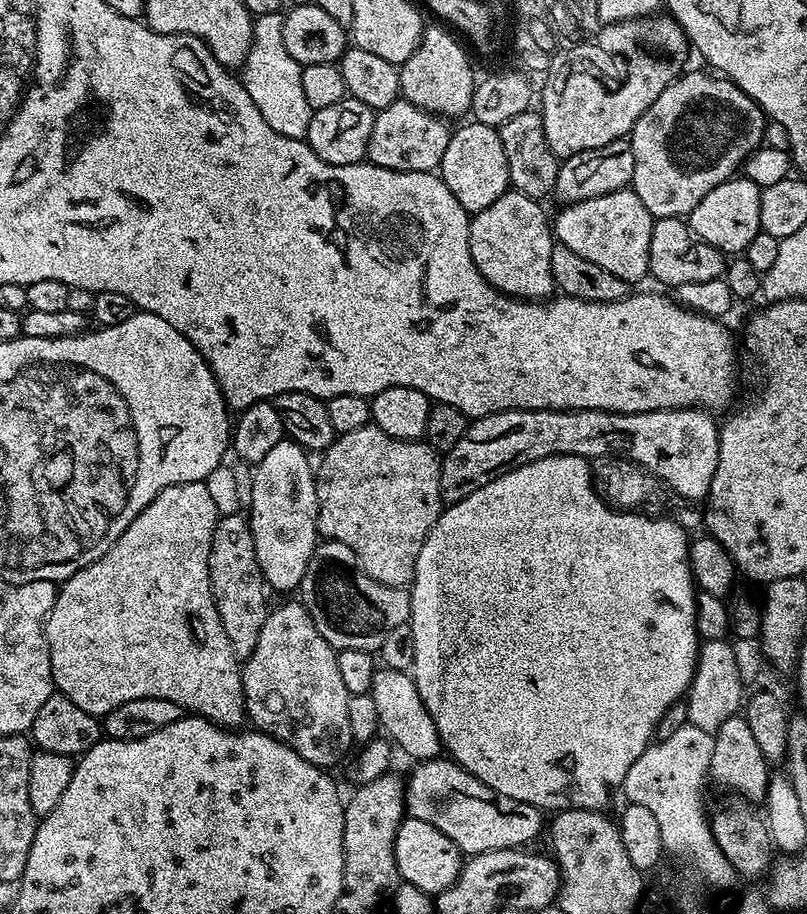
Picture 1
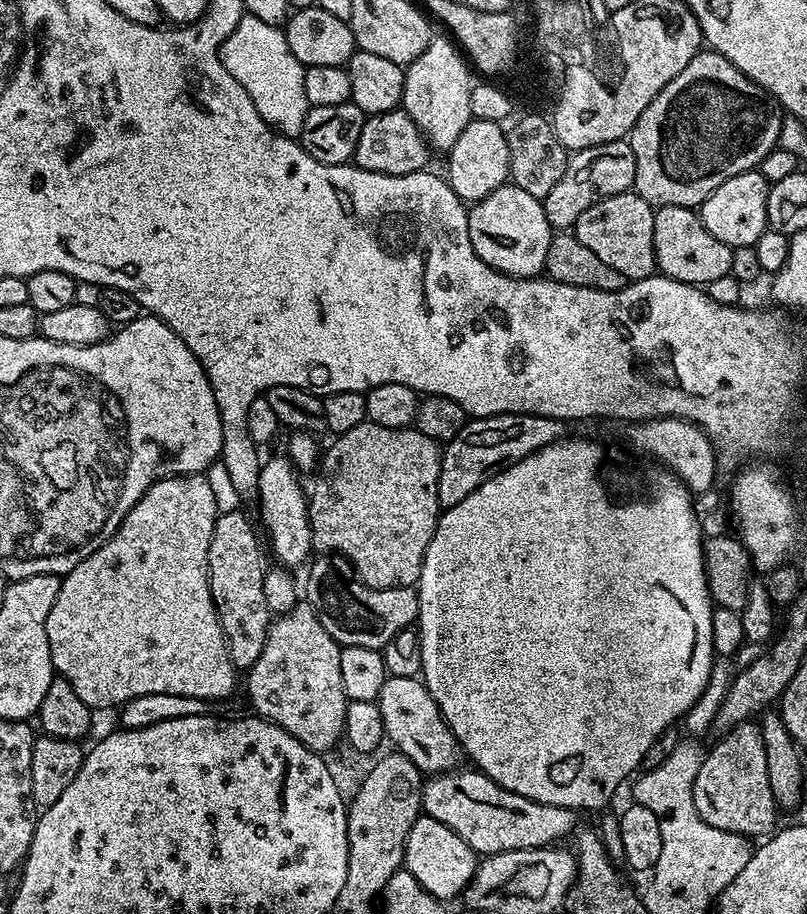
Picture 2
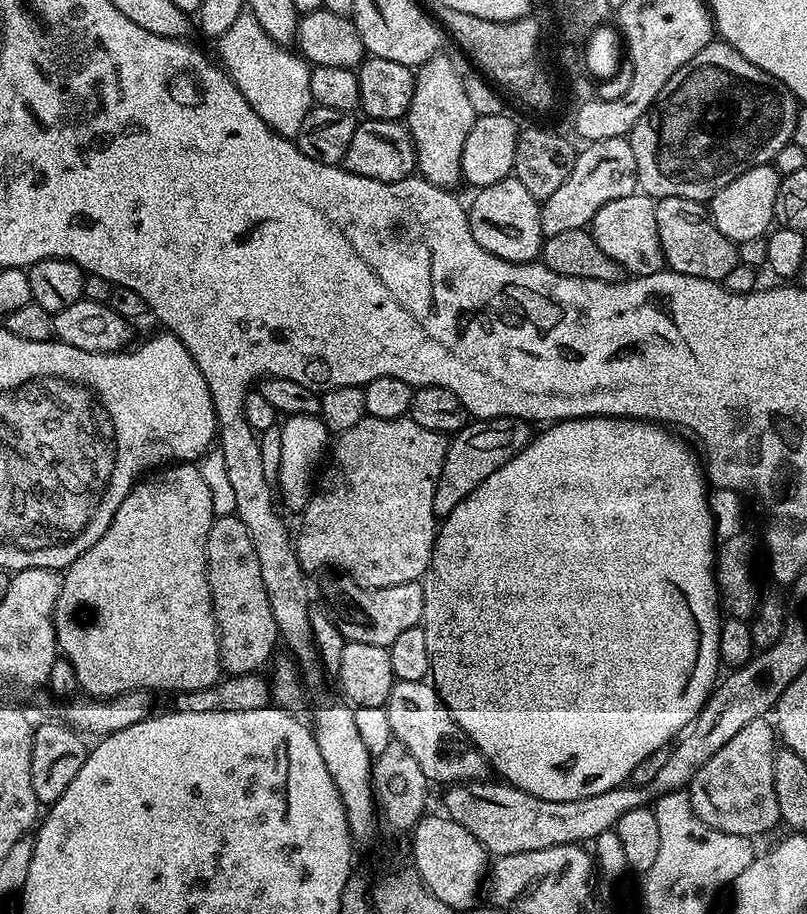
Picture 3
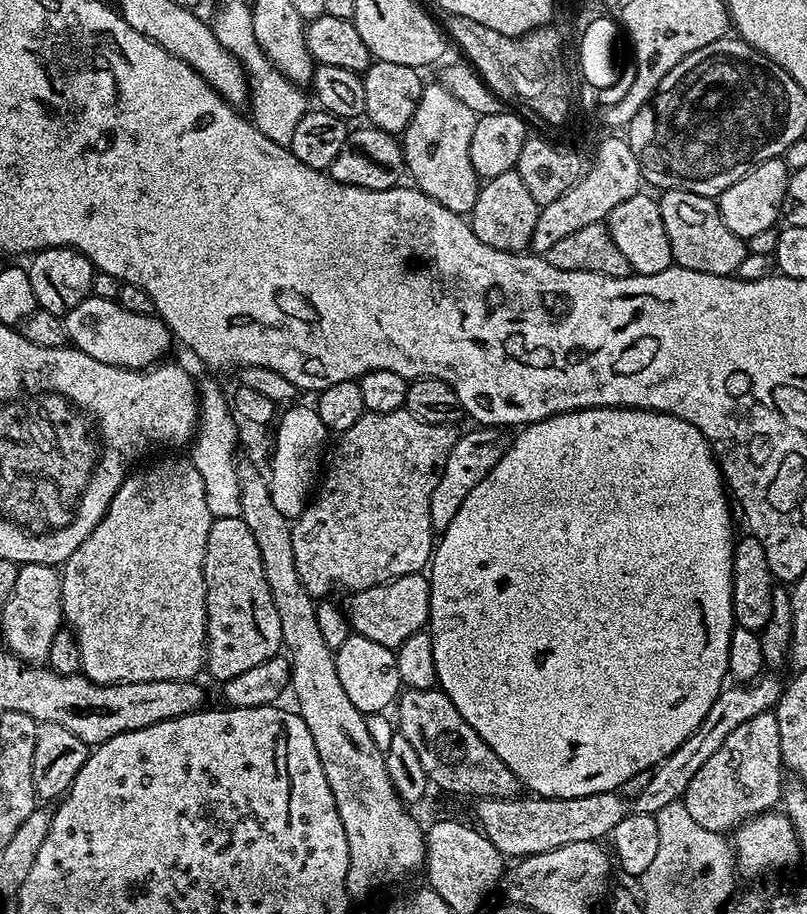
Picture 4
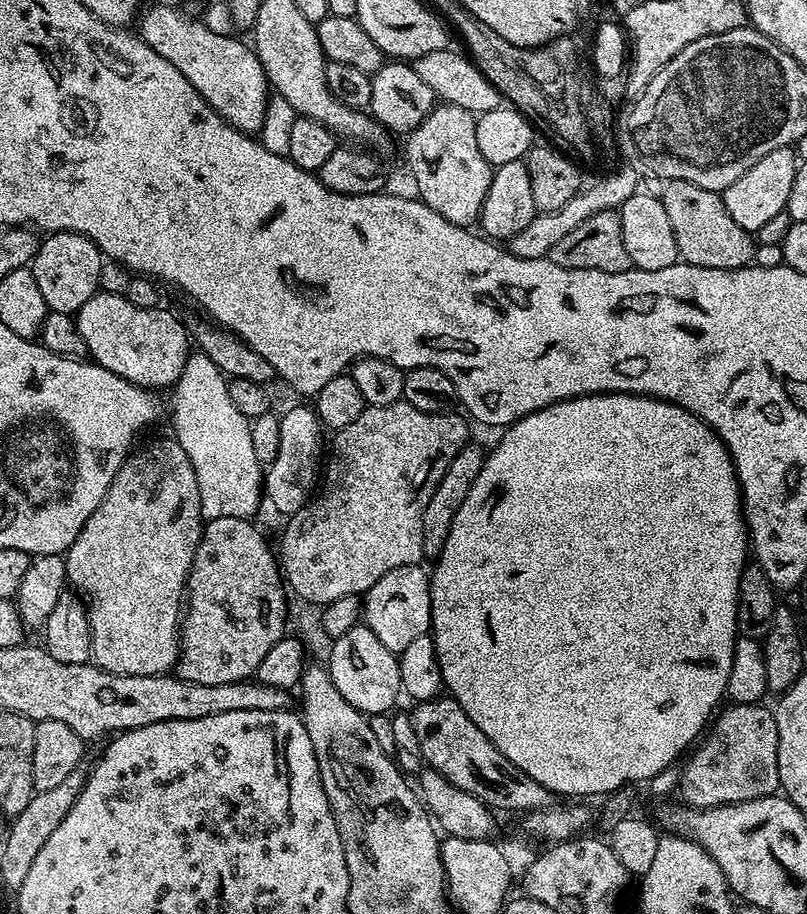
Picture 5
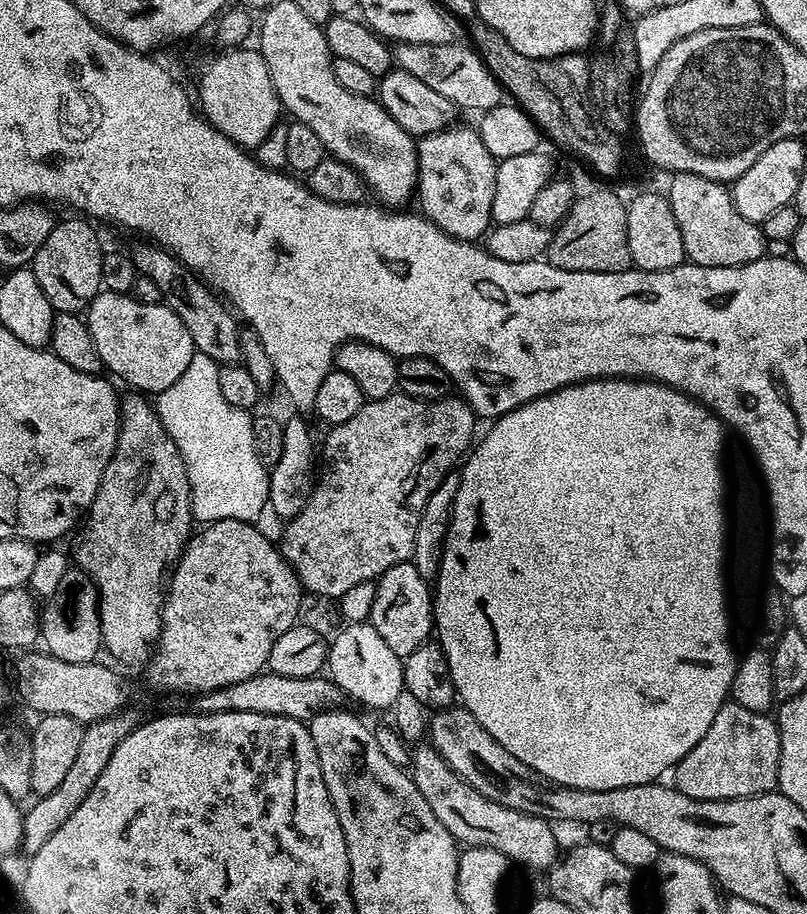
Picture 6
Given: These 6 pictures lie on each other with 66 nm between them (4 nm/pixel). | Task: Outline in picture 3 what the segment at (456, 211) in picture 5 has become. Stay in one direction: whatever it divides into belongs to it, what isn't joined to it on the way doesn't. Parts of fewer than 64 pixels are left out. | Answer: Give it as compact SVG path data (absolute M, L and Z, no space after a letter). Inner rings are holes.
M437 54L431 56L425 64L420 65L415 69L416 81L414 82L414 94L410 98L410 106L408 107L408 114L406 117L406 127L408 132L412 135L412 142L416 145L416 172L423 176L425 180L429 180L434 186L439 188L447 188L449 190L455 189L461 183L462 177L460 175L460 162L462 160L462 146L466 142L466 134L470 134L470 126L474 126L476 121L476 111L474 106L470 106L470 98L468 97L468 91L464 89L464 81L461 73L456 73L456 68L450 61L444 57L444 54Z

